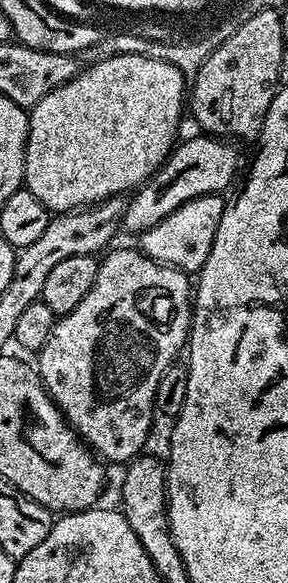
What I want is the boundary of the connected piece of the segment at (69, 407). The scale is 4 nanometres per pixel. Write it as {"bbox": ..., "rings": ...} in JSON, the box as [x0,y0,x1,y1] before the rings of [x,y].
{"bbox":[36,247,192,462],"rings":[[[137,247],[118,248],[107,251],[101,257],[96,282],[92,282],[92,290],[84,294],[80,306],[68,314],[57,317],[54,322],[54,329],[44,342],[42,349],[36,353],[36,367],[38,376],[42,379],[42,385],[46,387],[46,393],[54,399],[54,404],[62,411],[63,416],[69,422],[71,428],[78,433],[83,444],[89,446],[103,461],[122,460],[129,462],[143,451],[146,444],[146,431],[150,428],[150,423],[156,419],[154,410],[154,395],[156,394],[156,382],[168,370],[168,366],[179,359],[178,351],[187,347],[190,339],[190,318],[192,315],[192,280],[187,273],[182,272],[179,268],[173,268],[167,264],[159,264],[157,260],[148,258]]]}

